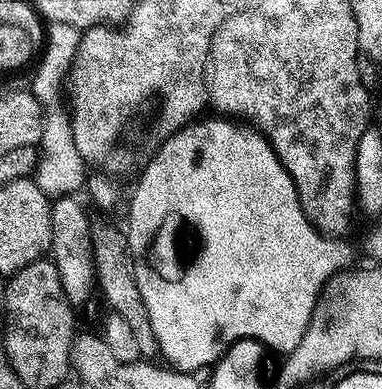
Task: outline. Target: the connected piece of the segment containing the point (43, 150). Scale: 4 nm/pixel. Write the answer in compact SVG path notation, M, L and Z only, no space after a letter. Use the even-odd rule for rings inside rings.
M50 23L45 32L44 48L46 52L37 60L38 72L34 75L34 87L32 93L41 101L44 110L42 123L42 138L40 150L37 152L37 167L32 178L38 184L39 189L51 200L58 200L62 196L77 196L78 190L83 190L88 179L88 168L86 159L80 157L80 149L76 149L76 137L72 137L72 121L70 120L67 96L58 99L58 83L67 86L68 81L62 78L62 71L71 74L75 66L75 59L78 56L78 41L80 38L79 28L63 23ZM83 182L83 183L82 183Z

